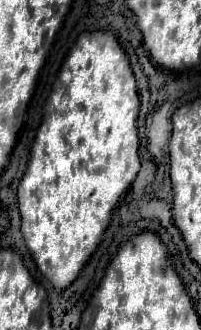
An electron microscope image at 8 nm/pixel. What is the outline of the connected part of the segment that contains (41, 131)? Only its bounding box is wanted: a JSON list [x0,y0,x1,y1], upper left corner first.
[17,30,139,288]

